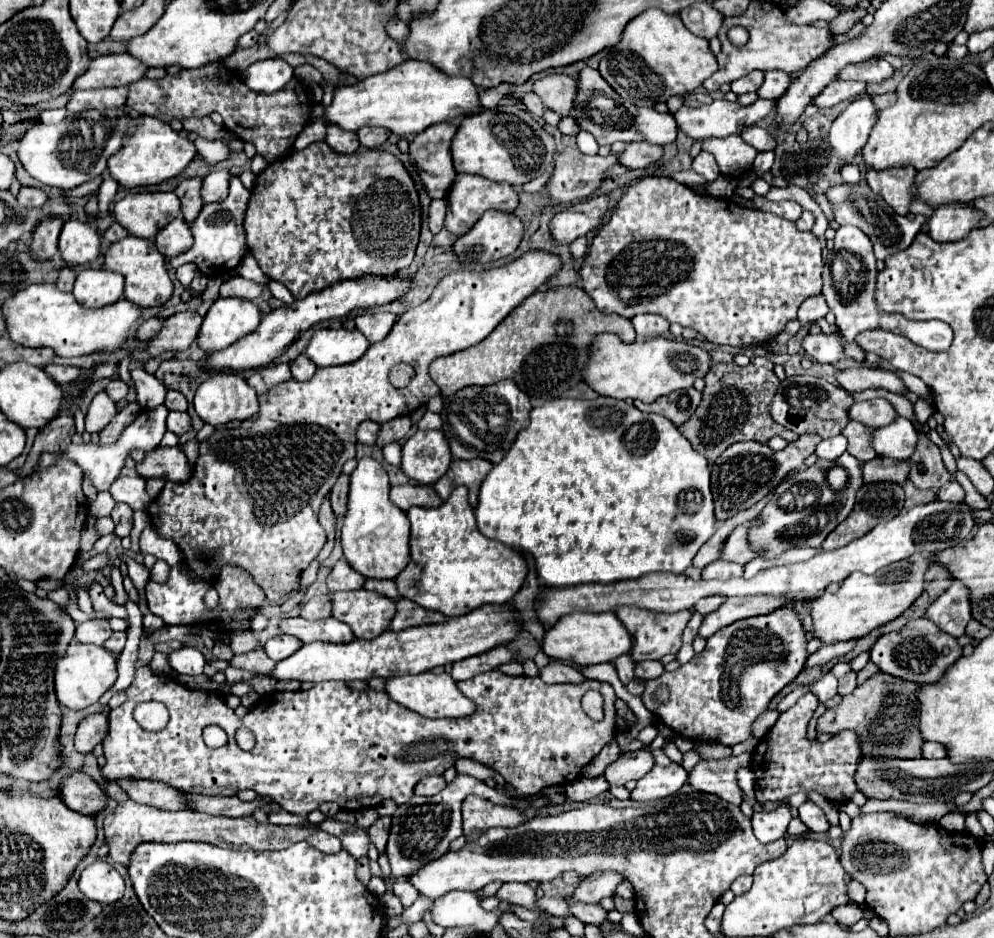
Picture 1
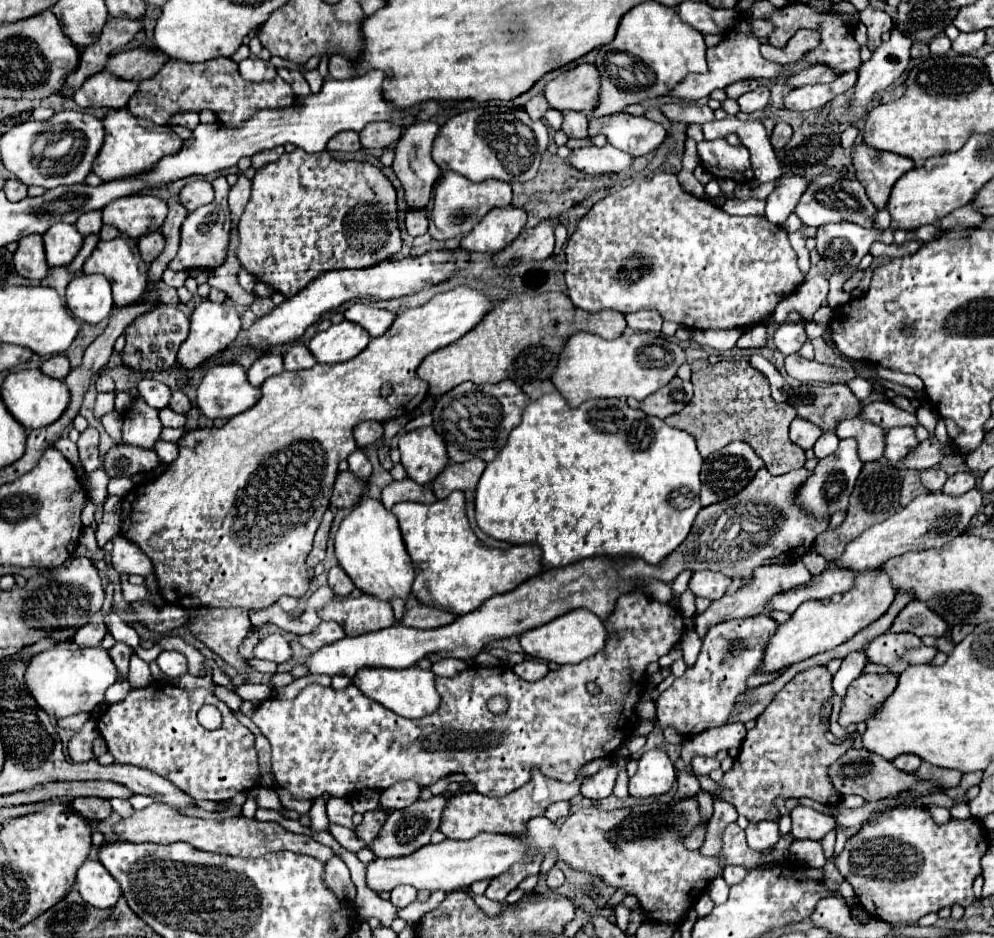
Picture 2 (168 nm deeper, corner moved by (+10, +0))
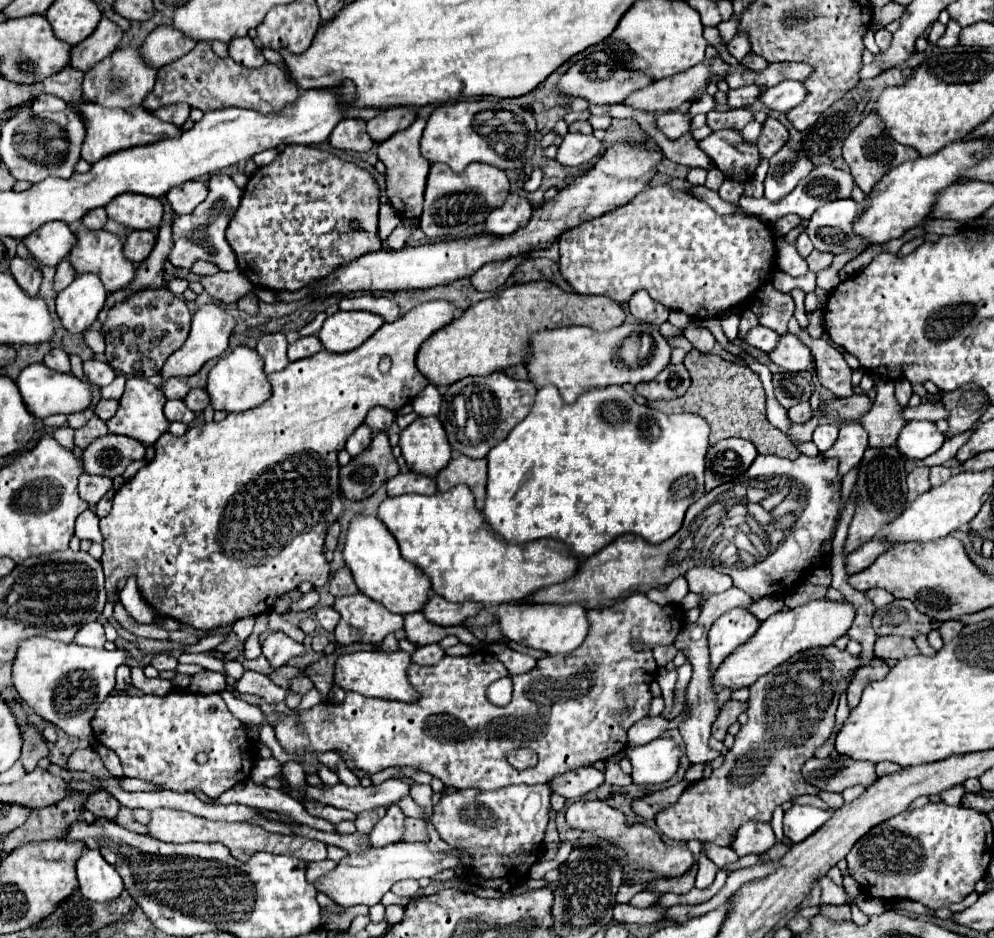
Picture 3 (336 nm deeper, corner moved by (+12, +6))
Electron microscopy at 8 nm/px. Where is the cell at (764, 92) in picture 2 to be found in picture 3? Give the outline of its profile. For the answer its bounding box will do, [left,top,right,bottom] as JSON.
[728,86,760,108]

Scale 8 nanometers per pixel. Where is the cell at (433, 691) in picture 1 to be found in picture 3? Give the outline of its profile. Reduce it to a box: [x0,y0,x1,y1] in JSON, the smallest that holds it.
[334,652,418,702]

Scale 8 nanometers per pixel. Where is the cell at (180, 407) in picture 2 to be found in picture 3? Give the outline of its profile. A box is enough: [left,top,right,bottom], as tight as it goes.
[184,388,210,412]

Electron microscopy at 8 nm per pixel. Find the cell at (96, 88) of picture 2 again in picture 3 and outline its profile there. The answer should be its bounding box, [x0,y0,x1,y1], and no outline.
[84,48,156,108]

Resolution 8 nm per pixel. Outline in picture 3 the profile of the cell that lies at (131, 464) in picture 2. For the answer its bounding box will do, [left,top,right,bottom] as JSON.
[82,434,146,478]

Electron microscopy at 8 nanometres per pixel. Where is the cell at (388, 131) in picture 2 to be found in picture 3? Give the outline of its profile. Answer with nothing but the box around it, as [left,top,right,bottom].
[368,106,416,142]

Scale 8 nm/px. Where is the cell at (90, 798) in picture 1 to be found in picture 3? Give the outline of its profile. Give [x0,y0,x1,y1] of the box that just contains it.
[84,790,120,820]

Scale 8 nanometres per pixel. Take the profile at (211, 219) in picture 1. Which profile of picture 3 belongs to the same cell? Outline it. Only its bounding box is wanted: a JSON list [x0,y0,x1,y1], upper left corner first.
[168,174,242,272]

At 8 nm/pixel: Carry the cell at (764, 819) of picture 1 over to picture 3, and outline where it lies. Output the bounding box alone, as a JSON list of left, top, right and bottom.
[732,822,776,856]

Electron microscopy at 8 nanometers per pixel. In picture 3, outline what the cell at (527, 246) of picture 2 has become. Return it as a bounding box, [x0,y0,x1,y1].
[470,256,524,292]

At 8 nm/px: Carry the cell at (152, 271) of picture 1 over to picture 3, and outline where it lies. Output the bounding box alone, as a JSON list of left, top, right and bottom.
[68,226,134,292]

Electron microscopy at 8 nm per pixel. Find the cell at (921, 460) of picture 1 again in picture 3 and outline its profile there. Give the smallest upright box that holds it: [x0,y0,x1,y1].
[930,466,952,488]

